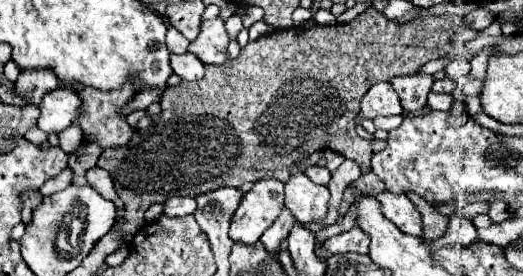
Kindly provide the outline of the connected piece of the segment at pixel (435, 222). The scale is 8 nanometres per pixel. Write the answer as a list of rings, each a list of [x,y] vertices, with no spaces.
[[[408,192],[407,197],[418,207],[422,219],[424,219],[424,239],[426,241],[436,241],[444,235],[446,227],[448,227],[448,217],[440,215],[438,211],[434,211],[432,205],[428,205],[424,199],[420,199],[418,195]]]

